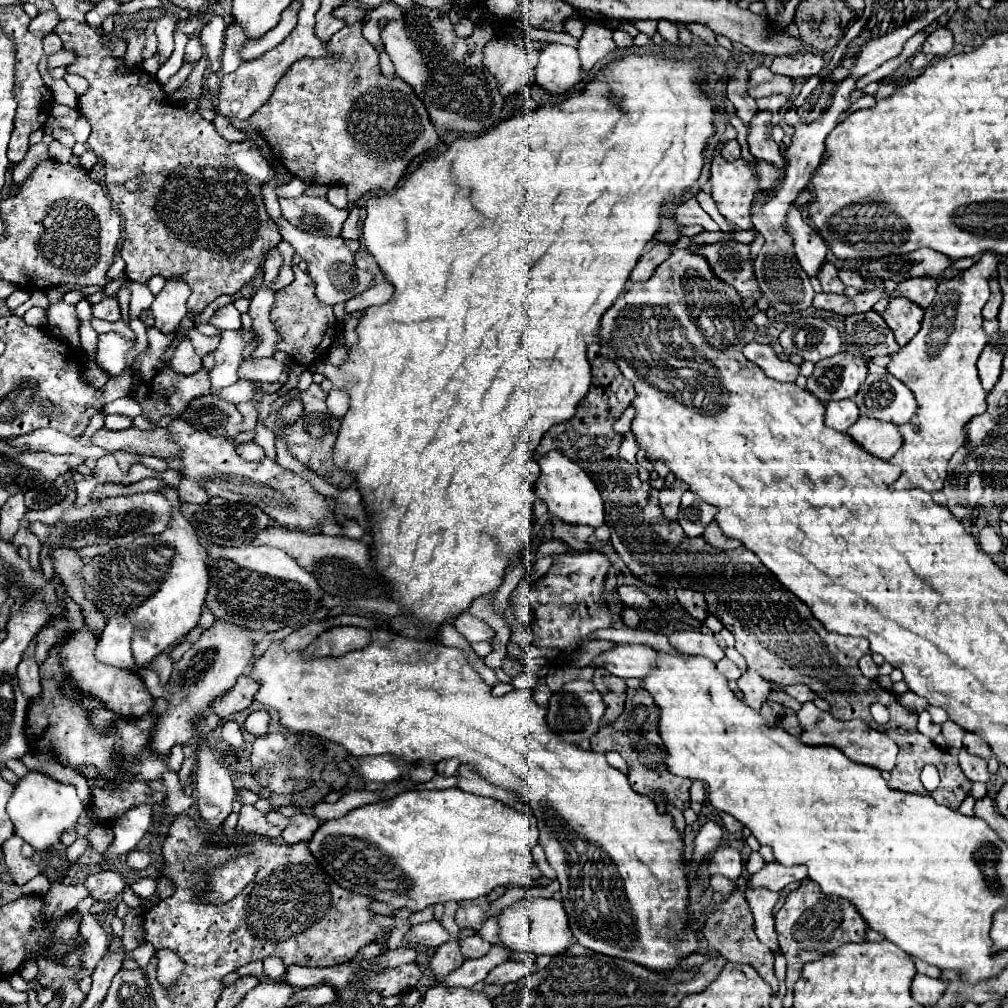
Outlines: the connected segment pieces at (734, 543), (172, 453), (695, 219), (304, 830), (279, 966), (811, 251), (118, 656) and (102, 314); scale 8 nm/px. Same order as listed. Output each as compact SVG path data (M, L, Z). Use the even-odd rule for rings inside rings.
M715 521L707 525L707 529L705 529L705 533L703 533L703 539L705 539L709 545L713 545L715 549L721 549L721 551L737 549L737 547L741 545L737 539L727 539L727 537L721 533L721 529L719 529L719 525L717 525Z
M101 427L93 435L93 443L105 449L107 453L127 451L137 455L161 457L161 459L175 459L181 453L179 445L173 439L169 439L165 427L155 427L151 431L141 431L135 427L123 431L109 431Z
M689 199L675 209L675 219L679 225L701 225L707 231L719 231L719 225L703 211L697 199Z
M293 815L291 817L291 823L285 827L285 831L281 833L281 839L285 843L299 843L299 841L309 841L315 833L315 829L319 827L321 823L313 817L307 817L307 815Z
M277 957L265 959L263 967L265 967L265 977L269 977L271 981L281 981L281 977L285 975L285 967Z
M797 203L789 205L789 217L785 217L785 229L791 231L789 237L793 237L793 249L803 271L809 277L817 275L829 247L819 237L819 233L815 233L815 229L807 221L803 221L803 215Z
M123 615L111 617L97 645L97 659L107 665L137 671L135 661L131 657L131 633L133 633L133 623L129 623L127 617Z
M105 297L97 305L93 305L93 317L95 319L105 319L105 321L119 321L121 311L119 311L117 297Z

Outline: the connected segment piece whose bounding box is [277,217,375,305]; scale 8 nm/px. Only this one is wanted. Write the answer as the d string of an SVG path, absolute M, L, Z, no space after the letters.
M283 217L277 221L277 227L281 231L283 241L291 243L295 253L307 261L307 271L311 275L311 279L315 281L317 287L317 297L321 303L325 305L337 305L337 303L347 303L351 297L363 293L365 289L369 289L375 283L375 275L371 271L363 271L353 263L353 253L349 251L349 247L345 245L345 241L341 237L329 237L329 235L311 235L305 233L297 227L293 227L289 221L285 221Z

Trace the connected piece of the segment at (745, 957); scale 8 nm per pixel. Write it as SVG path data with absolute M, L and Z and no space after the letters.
M735 891L729 899L725 899L723 905L719 905L711 915L709 919L705 921L705 929L703 929L703 935L705 939L711 943L713 949L721 951L721 955L729 961L743 961L743 963L751 963L757 973L769 983L773 985L773 997L777 995L777 981L775 981L775 975L773 975L773 953L755 937L753 933L753 915L751 915L751 909L745 901L745 895L741 891Z

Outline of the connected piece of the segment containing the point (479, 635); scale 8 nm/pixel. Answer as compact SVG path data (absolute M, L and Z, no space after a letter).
M471 613L457 615L453 625L469 643L473 643L473 641L489 641L495 635L495 631L487 623L483 623L481 619L473 617Z

